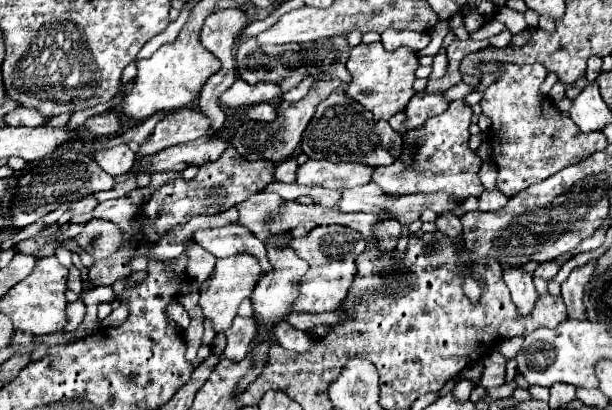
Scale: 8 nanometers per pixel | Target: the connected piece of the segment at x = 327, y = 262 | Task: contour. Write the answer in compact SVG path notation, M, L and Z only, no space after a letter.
M319 225L307 233L307 237L291 239L289 247L305 261L311 261L309 271L299 281L299 295L291 303L291 311L295 313L323 313L337 311L347 295L347 289L357 273L355 259L367 247L361 235L345 225Z

